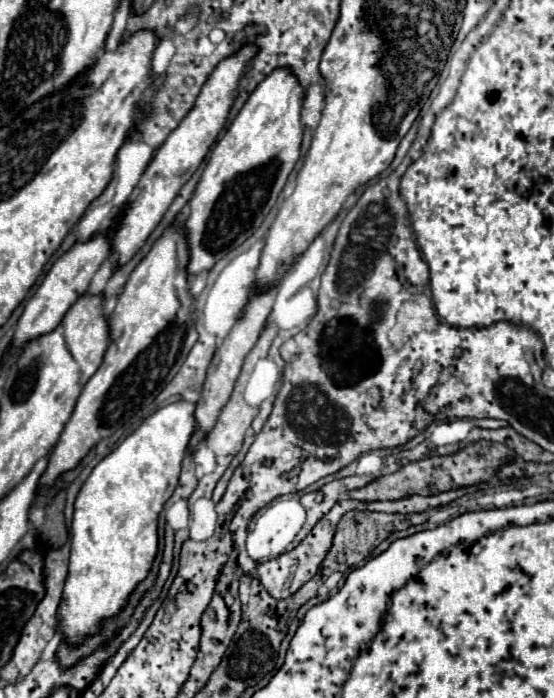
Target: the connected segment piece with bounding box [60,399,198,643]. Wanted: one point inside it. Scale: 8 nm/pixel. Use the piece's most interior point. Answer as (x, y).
(115, 528)

